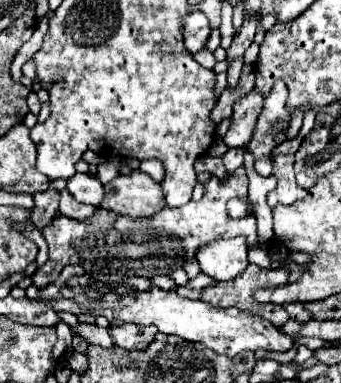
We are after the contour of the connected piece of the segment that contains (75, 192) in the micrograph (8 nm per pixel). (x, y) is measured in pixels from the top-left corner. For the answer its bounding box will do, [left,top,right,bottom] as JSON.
[68,174,104,206]

